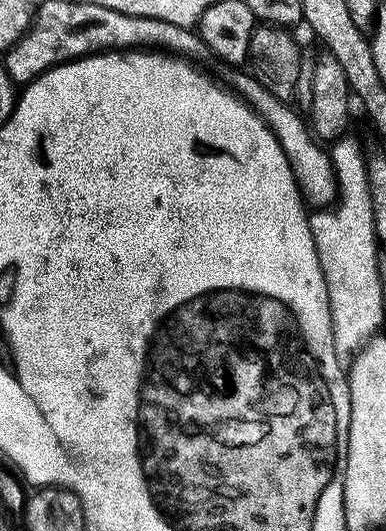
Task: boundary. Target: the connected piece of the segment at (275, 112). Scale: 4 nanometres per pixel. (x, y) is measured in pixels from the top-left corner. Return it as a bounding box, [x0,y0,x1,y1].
[234,78,338,208]

